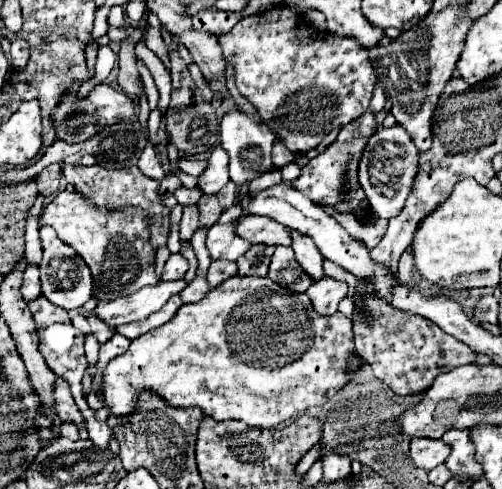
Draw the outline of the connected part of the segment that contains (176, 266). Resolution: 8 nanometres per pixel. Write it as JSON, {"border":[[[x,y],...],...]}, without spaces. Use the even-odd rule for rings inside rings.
{"border":[[[170,254],[164,272],[162,272],[162,280],[182,280],[184,274],[188,272],[188,260],[182,254]]]}

